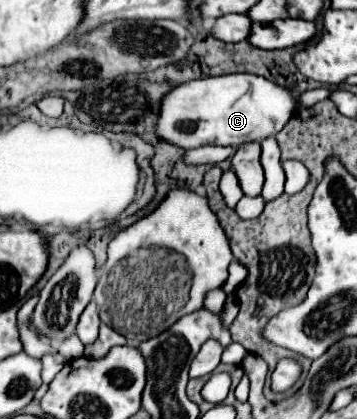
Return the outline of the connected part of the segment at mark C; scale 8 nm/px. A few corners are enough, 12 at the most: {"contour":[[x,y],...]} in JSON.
{"contour":[[259,75],[193,79],[161,97],[179,149],[279,133],[297,99]]}

